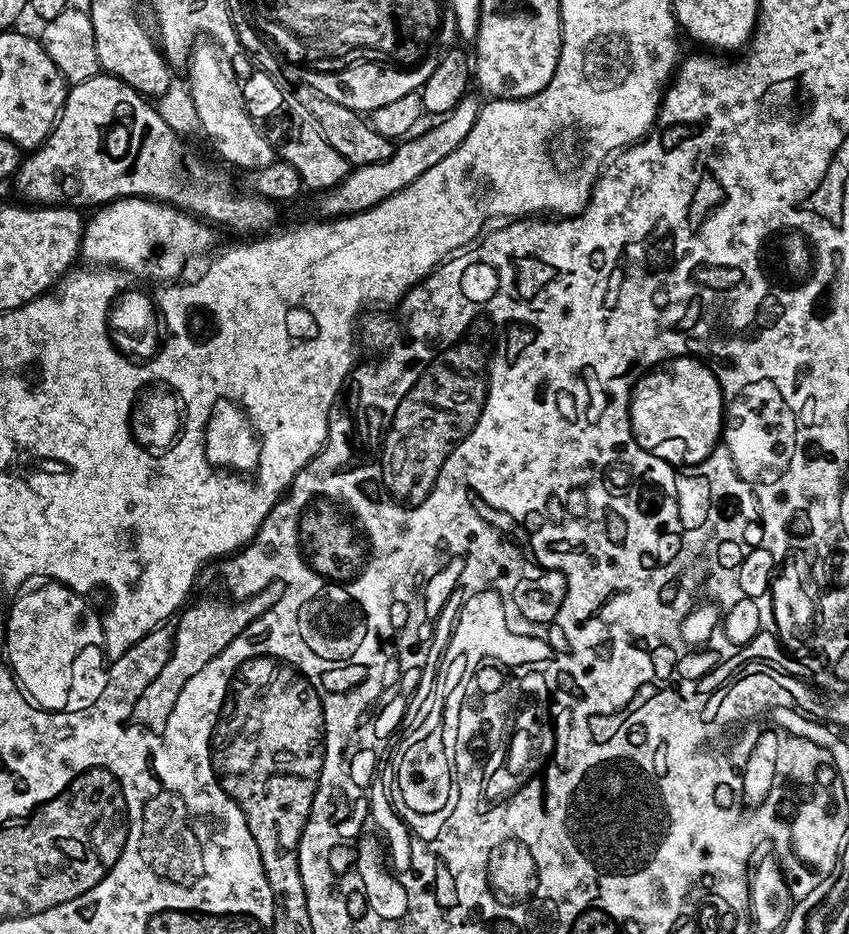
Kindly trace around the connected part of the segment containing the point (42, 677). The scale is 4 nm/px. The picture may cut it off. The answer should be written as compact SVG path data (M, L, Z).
M48 582L34 590L27 589L10 608L6 622L6 654L16 682L25 695L43 711L89 711L99 699L99 691L107 687L108 662L104 651L104 626L101 615L76 593L63 584Z

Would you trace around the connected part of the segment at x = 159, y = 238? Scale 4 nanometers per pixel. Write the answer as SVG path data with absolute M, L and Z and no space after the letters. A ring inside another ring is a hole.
M131 196L125 200L114 200L110 204L97 207L91 217L87 217L84 233L80 239L80 256L92 266L111 266L121 273L133 272L136 276L149 276L152 280L172 282L184 272L191 256L204 252L212 244L213 229L197 217L180 211L170 204L145 200L142 196Z

